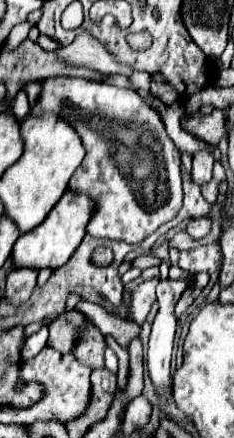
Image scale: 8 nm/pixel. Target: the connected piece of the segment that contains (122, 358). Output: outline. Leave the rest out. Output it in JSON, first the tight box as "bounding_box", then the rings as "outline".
{"bounding_box":[105,337,129,387],"outline":[[[105,337],[105,343],[107,347],[111,347],[115,351],[115,355],[119,357],[119,387],[125,387],[125,379],[127,379],[127,369],[129,369],[129,355],[127,355],[127,349],[123,349],[115,339],[111,337]]]}

